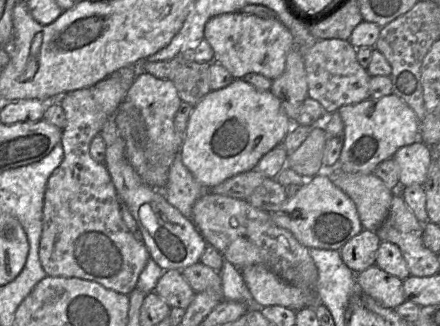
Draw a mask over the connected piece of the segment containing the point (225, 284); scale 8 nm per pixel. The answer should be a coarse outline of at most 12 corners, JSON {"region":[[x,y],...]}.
{"region":[[224,260],[219,273],[223,300],[255,303],[241,271]]}

